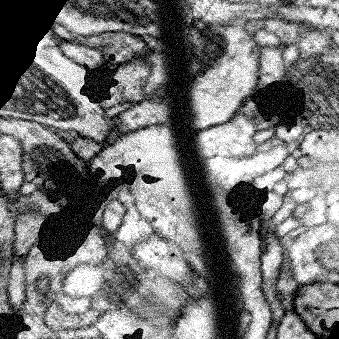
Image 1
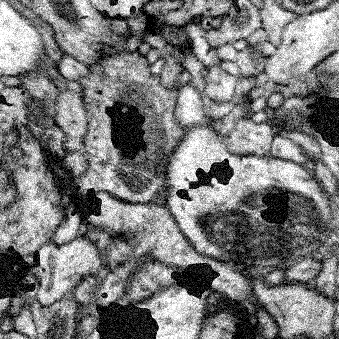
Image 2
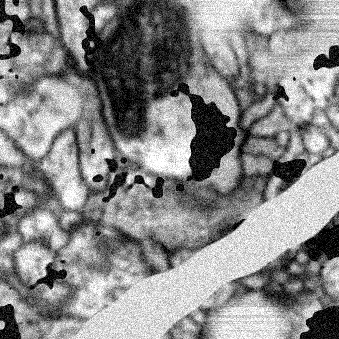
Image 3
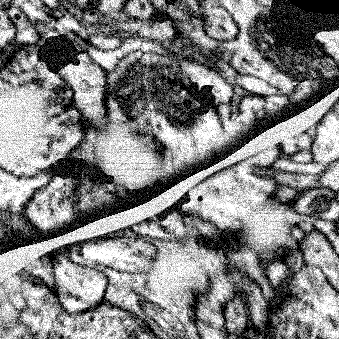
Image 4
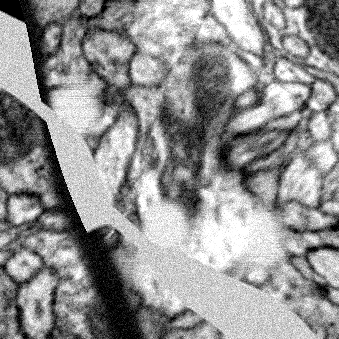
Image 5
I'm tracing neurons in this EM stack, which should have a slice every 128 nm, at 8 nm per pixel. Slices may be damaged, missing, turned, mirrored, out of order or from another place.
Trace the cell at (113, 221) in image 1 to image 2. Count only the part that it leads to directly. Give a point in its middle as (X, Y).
(154, 229)

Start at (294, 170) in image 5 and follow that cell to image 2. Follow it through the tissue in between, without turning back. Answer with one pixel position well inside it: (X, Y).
(305, 43)

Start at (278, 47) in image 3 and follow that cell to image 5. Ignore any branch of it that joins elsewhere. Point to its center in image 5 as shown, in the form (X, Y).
(285, 98)

